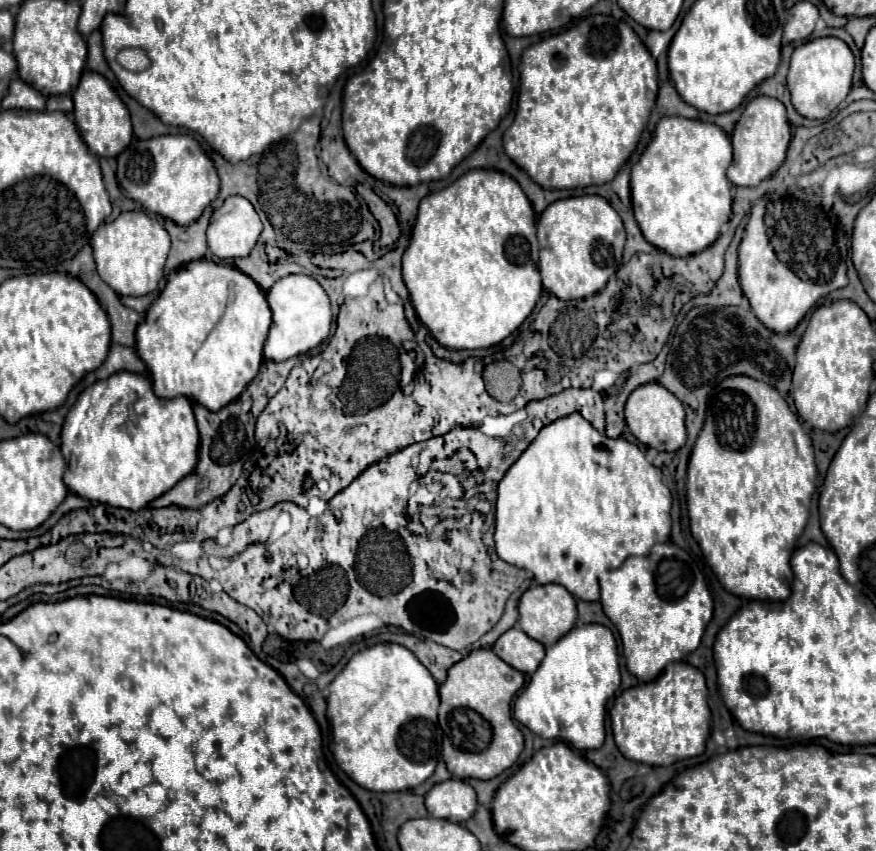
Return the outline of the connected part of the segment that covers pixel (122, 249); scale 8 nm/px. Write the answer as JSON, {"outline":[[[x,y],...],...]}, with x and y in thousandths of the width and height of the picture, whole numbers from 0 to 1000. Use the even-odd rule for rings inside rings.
{"outline":[[[166,248],[138,250],[129,262],[118,262],[104,278],[104,290],[111,309],[111,318],[127,340],[136,347],[161,349],[182,337],[186,325],[188,304],[195,290],[191,269]]]}

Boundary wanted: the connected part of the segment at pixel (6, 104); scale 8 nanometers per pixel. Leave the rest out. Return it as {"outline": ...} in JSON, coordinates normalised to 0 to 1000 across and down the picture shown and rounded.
{"outline":[[[17,93],[10,100],[10,109],[3,114],[1,126],[3,128],[40,128],[40,130],[49,130],[51,128],[51,114],[42,105],[35,105],[35,100],[31,100],[29,95]]]}

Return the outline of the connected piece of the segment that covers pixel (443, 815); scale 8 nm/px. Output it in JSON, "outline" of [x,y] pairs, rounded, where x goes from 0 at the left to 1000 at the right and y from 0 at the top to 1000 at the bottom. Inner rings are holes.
{"outline":[[[510,915],[492,925],[485,934],[485,948],[494,960],[531,967],[545,948],[542,927],[526,915]]]}

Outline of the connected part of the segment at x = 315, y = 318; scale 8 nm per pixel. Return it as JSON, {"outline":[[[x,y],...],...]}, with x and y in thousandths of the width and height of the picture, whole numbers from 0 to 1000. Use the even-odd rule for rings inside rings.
{"outline":[[[328,323],[305,342],[305,356],[312,365],[312,380],[303,401],[300,417],[309,424],[325,424],[346,417],[373,398],[378,387],[378,356],[371,340],[353,323]]]}

